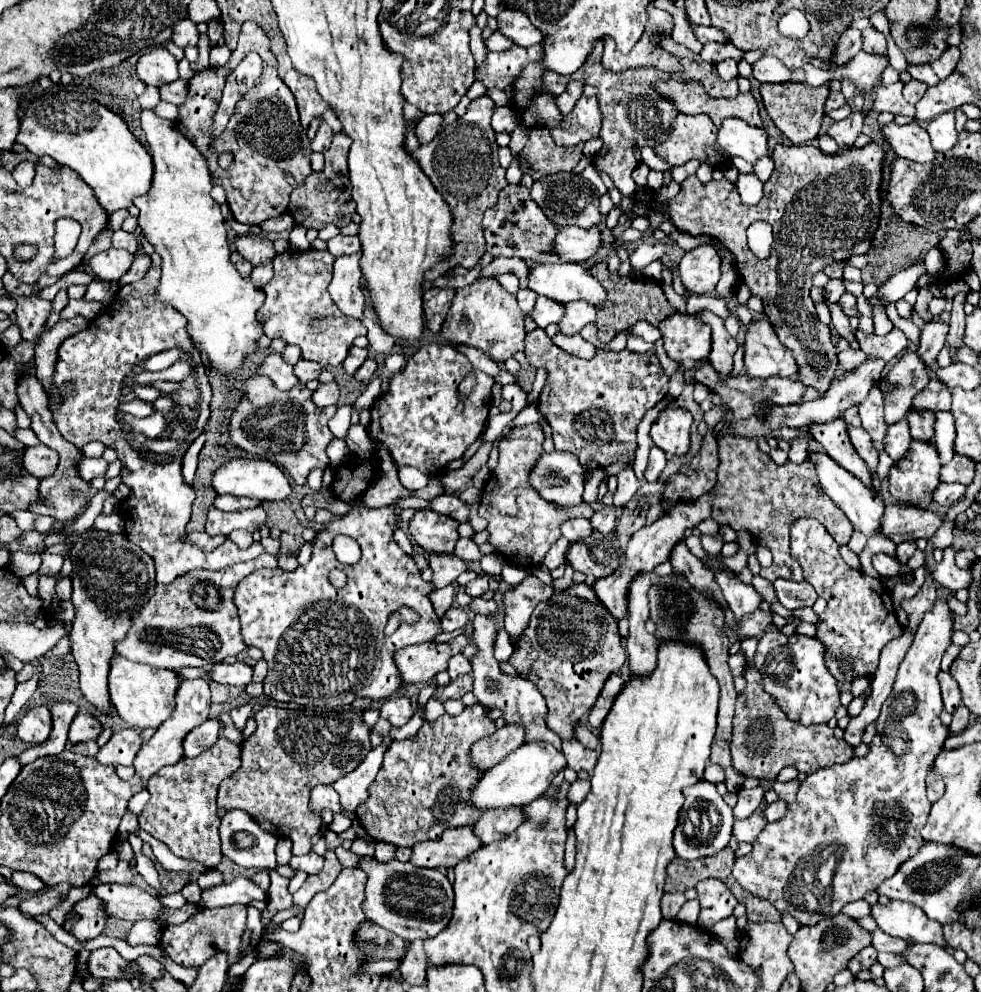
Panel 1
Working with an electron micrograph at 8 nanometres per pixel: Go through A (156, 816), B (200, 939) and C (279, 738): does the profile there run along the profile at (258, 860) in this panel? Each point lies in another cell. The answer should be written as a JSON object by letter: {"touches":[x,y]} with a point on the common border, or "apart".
{"A":{"touches":[220,838]},"B":"apart","C":{"touches":[255,821]}}

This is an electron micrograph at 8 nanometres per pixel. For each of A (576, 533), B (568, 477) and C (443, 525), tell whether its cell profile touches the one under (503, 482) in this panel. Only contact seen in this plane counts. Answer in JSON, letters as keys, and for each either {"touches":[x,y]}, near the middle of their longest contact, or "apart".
{"A":{"touches":[569,520]},"B":{"touches":[539,492]},"C":"apart"}

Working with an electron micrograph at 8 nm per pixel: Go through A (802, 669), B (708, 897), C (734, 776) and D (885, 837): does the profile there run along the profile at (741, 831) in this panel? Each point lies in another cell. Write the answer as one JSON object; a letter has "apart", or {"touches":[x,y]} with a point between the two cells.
{"A":"apart","B":"apart","C":"apart","D":{"touches":[759,833]}}

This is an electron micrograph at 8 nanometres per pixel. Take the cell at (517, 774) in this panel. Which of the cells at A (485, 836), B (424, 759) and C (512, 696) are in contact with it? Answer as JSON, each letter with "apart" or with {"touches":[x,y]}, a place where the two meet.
{"A":{"touches":[502,808]},"B":{"touches":[469,796]},"C":{"touches":[546,742]}}

